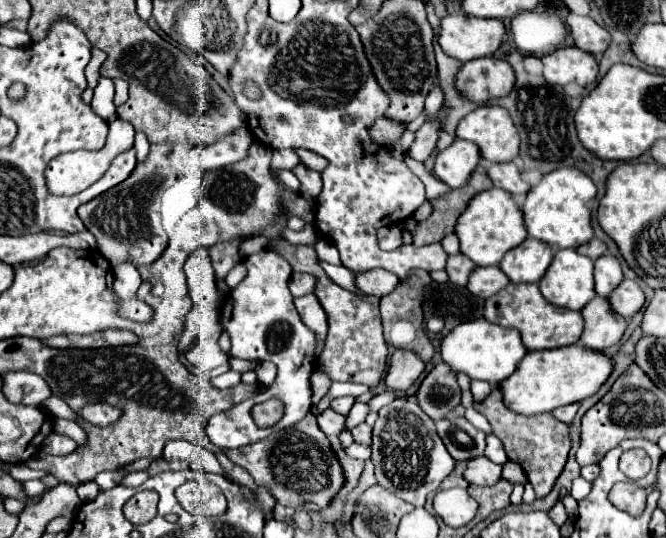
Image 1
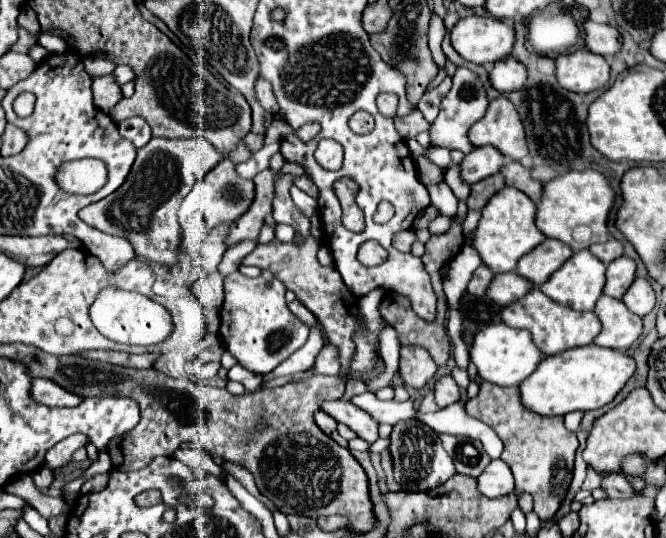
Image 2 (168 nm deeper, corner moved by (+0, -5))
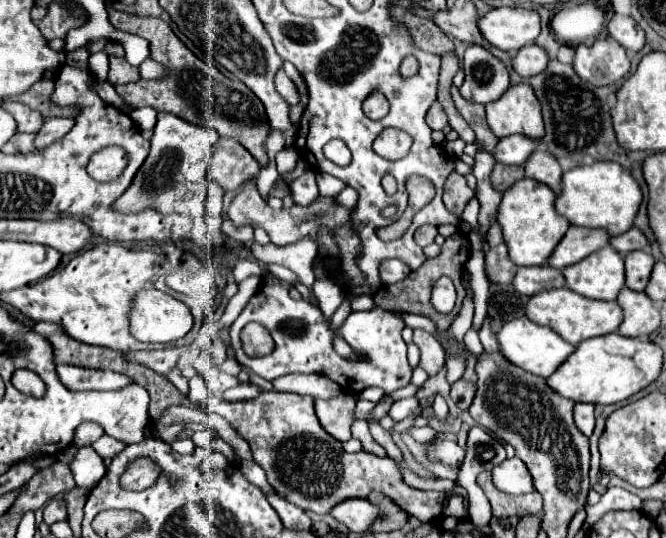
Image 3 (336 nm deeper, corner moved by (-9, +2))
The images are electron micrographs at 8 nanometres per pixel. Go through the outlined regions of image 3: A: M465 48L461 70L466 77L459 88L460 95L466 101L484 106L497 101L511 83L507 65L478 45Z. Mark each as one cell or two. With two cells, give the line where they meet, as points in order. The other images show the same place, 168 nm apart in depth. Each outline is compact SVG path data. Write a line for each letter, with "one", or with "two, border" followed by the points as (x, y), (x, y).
A: one

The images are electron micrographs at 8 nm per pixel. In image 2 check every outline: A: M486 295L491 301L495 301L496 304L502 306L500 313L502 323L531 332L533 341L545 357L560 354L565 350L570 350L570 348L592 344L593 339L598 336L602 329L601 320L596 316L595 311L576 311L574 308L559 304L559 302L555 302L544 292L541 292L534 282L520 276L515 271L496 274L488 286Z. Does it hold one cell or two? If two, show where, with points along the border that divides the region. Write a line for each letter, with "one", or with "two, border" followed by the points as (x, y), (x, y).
A: two, border (535, 287), (519, 299), (502, 307)

